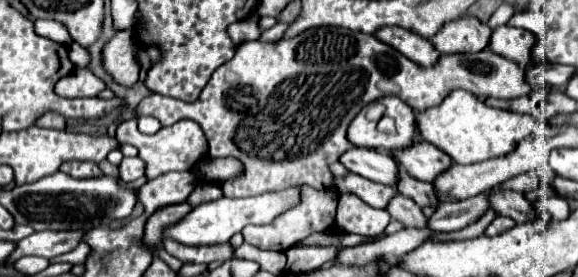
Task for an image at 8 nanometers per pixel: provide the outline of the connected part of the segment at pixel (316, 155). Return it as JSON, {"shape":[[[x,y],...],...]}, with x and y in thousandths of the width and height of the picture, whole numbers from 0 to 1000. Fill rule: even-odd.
{"shape":[[[542,97],[503,141],[486,141],[476,155],[455,155],[450,144],[419,155],[408,173],[407,206],[365,271],[358,314],[348,329],[337,372],[313,372],[310,357],[296,350],[258,343],[240,372],[237,408],[272,422],[282,458],[313,430],[330,430],[351,466],[365,574],[407,567],[420,588],[420,625],[386,653],[386,697],[374,661],[343,664],[324,718],[332,747],[339,747],[386,704],[434,711],[458,690],[486,690],[503,668],[573,682],[576,632],[569,596],[583,581],[587,560],[604,531],[611,531],[600,509],[600,458],[635,372],[666,343],[687,343],[711,394],[735,401],[760,379],[766,350],[784,321],[804,321],[825,350],[863,357],[891,357],[919,329],[908,292],[908,256],[894,227],[853,184],[829,184],[822,199],[763,199],[749,242],[725,242],[721,227],[701,213],[676,162],[656,148],[649,126],[597,112],[593,97]]]}

